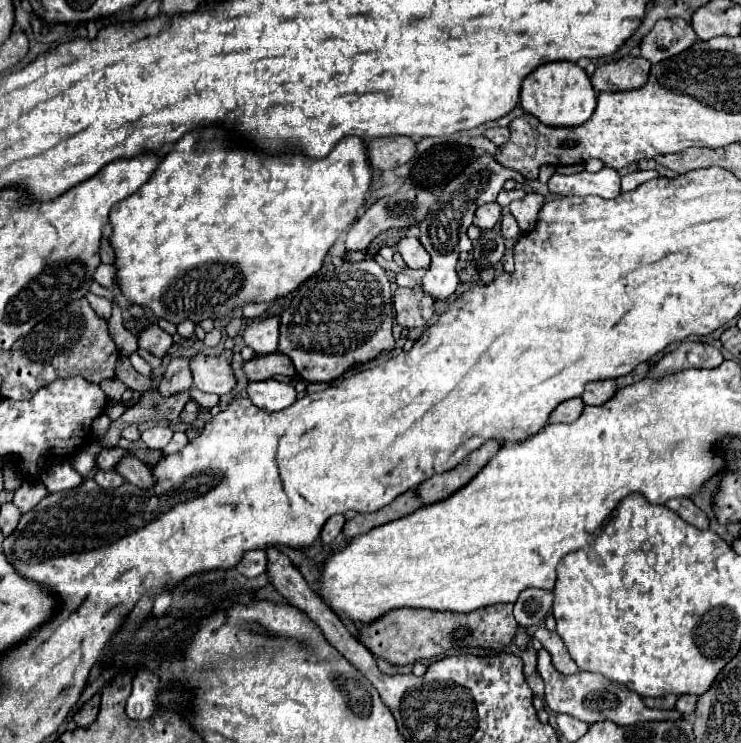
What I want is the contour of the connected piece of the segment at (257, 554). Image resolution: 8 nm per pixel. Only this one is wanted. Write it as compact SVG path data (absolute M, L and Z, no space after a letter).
M255 549L255 551L243 553L243 559L239 561L239 565L235 569L245 577L261 575L265 571L265 551L263 549Z

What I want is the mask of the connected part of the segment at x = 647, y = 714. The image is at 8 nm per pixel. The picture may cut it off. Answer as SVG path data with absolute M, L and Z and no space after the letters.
M541 649L537 653L537 673L545 681L545 703L555 713L569 713L581 721L595 723L595 721L615 721L617 725L635 725L645 721L679 721L683 715L677 709L663 711L663 709L649 709L643 699L629 691L623 685L617 685L615 681L609 681L603 675L597 673L575 673L575 675L561 675L551 661L549 651Z

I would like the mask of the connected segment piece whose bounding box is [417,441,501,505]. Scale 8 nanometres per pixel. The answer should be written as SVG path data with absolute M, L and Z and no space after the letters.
M487 441L485 445L481 445L475 453L471 453L465 463L461 463L459 467L441 473L439 477L431 477L431 481L425 481L423 485L417 487L417 493L421 493L421 501L423 505L441 501L445 497L449 497L451 493L455 493L457 489L461 489L463 485L467 485L485 465L487 461L501 449L499 441Z

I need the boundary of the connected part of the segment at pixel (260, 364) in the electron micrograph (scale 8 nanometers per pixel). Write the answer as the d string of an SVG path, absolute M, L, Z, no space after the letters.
M269 353L269 355L255 355L251 361L245 363L245 373L249 381L265 381L275 375L295 375L295 367L291 365L291 359L283 353Z

